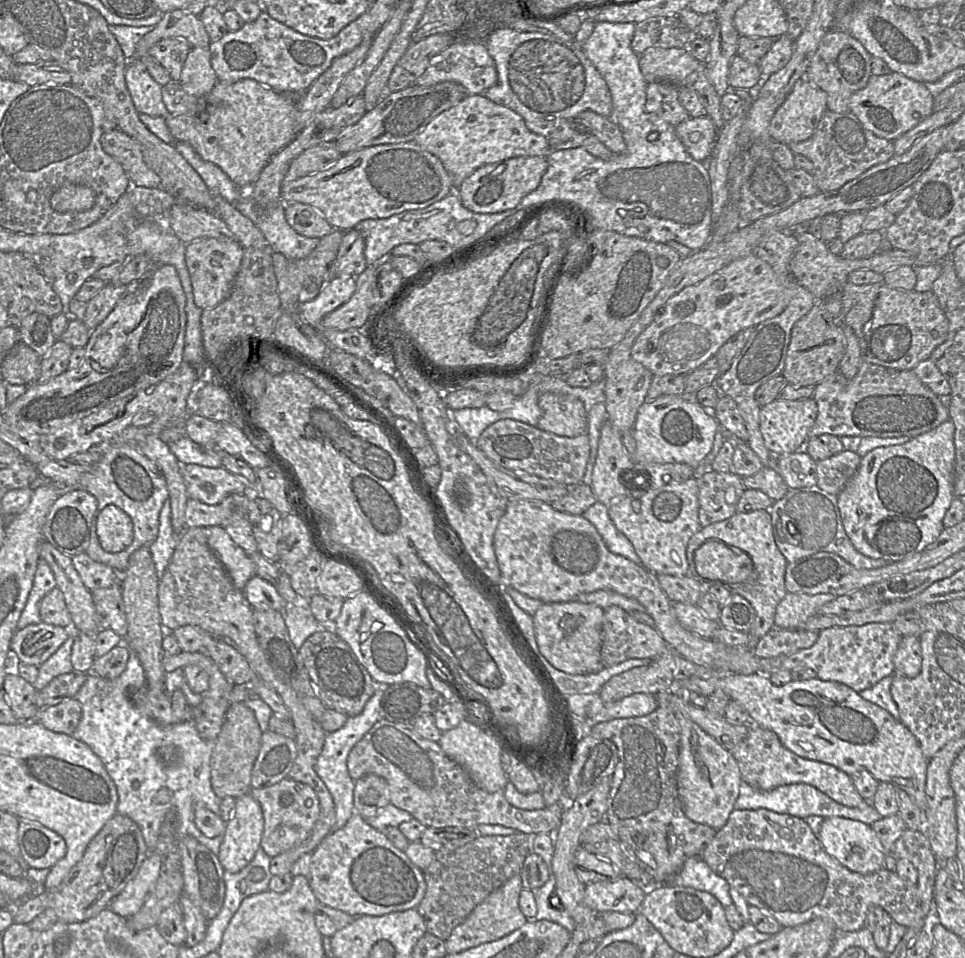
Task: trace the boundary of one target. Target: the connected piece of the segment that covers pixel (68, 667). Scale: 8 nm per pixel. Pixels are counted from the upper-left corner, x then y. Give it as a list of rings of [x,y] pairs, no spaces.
[[[72,633],[48,660],[38,666],[38,677],[32,684],[37,691],[46,687],[54,678],[73,672],[71,653],[74,639],[75,633]]]

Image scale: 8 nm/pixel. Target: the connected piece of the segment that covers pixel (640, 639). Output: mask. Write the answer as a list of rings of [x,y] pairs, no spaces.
[[[618,606],[604,609],[601,639],[601,658],[605,667],[628,659],[653,659],[670,649],[655,627],[638,622]]]

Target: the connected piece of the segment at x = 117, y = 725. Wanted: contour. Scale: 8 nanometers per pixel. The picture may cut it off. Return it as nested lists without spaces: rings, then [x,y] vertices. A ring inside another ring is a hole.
[[[132,651],[126,669],[115,679],[87,673],[85,683],[74,697],[81,706],[82,717],[71,736],[88,745],[102,761],[117,788],[117,813],[138,825],[148,853],[155,850],[163,827],[171,821],[177,839],[191,836],[217,856],[223,835],[207,838],[194,823],[196,808],[204,807],[215,815],[220,814],[221,800],[211,786],[211,758],[215,740],[202,739],[193,721],[157,725],[139,712],[130,699],[131,691],[147,691],[143,667]],[[164,746],[178,750],[176,764],[166,765],[160,761],[157,750]]]

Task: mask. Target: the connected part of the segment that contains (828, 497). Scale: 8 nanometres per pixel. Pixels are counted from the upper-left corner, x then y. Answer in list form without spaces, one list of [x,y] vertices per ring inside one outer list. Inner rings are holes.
[[[815,485],[789,489],[782,499],[773,503],[769,509],[773,536],[787,563],[827,552],[838,555],[857,569],[872,570],[887,565],[886,561],[866,557],[854,548],[843,527],[837,501],[836,495],[829,494]]]

